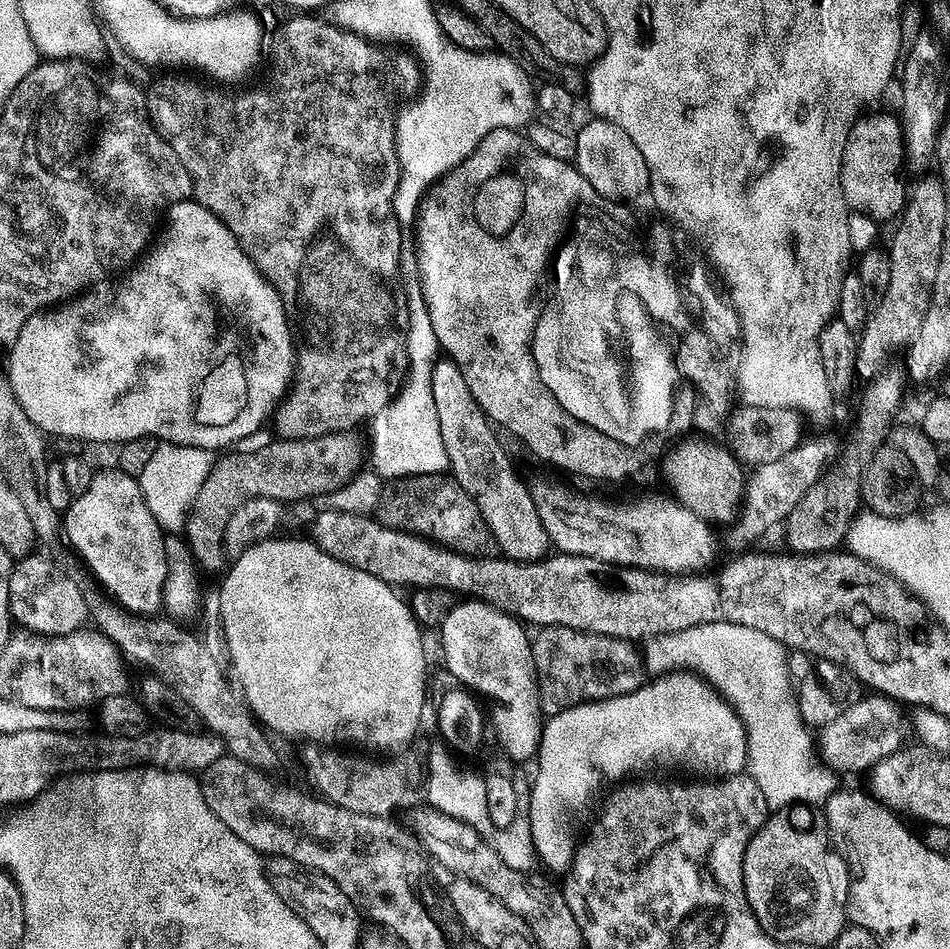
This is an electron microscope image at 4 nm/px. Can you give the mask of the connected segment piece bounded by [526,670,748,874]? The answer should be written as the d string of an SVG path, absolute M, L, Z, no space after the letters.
M665 672L664 675L658 676L648 681L641 683L640 687L636 688L630 694L622 694L614 698L606 698L605 700L588 700L585 704L575 704L572 708L562 710L558 714L547 717L543 721L540 729L540 744L536 747L534 757L534 765L536 764L536 774L531 777L531 791L527 793L528 800L528 815L526 821L529 826L529 832L532 835L533 850L535 859L552 872L560 872L564 874L571 869L572 858L576 855L578 847L578 839L576 840L576 819L580 816L580 811L587 806L592 800L592 795L603 786L607 780L616 780L612 782L620 782L631 772L640 772L643 768L648 768L653 764L656 768L681 768L684 772L697 772L697 777L700 778L729 778L731 776L741 775L745 771L748 763L748 732L744 728L744 724L738 718L738 714L734 711L731 704L712 687L708 681L697 676L695 672Z

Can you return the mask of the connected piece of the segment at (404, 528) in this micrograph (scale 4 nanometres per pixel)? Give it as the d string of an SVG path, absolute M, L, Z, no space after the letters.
M448 474L404 476L383 485L374 511L375 519L387 528L430 538L433 544L461 552L464 556L486 556L493 551L492 532L486 526L474 498Z

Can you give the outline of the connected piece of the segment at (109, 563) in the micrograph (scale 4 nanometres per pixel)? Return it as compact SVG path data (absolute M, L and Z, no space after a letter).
M112 466L105 472L93 475L86 494L75 497L62 516L62 536L72 543L72 548L84 559L84 564L96 575L96 580L109 592L111 599L128 614L148 618L161 611L163 586L167 578L167 558L164 555L162 530L156 525L154 514L140 493L140 482L135 476L127 476L119 467Z

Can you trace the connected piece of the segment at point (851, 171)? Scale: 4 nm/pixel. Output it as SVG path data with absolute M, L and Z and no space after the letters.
M871 112L861 115L846 138L846 150L842 154L842 166L840 167L840 185L844 200L853 213L883 222L891 216L892 219L899 217L906 203L906 184L904 188L904 180L900 177L900 171L903 170L904 164L906 165L904 126L893 113L891 116L888 112Z

